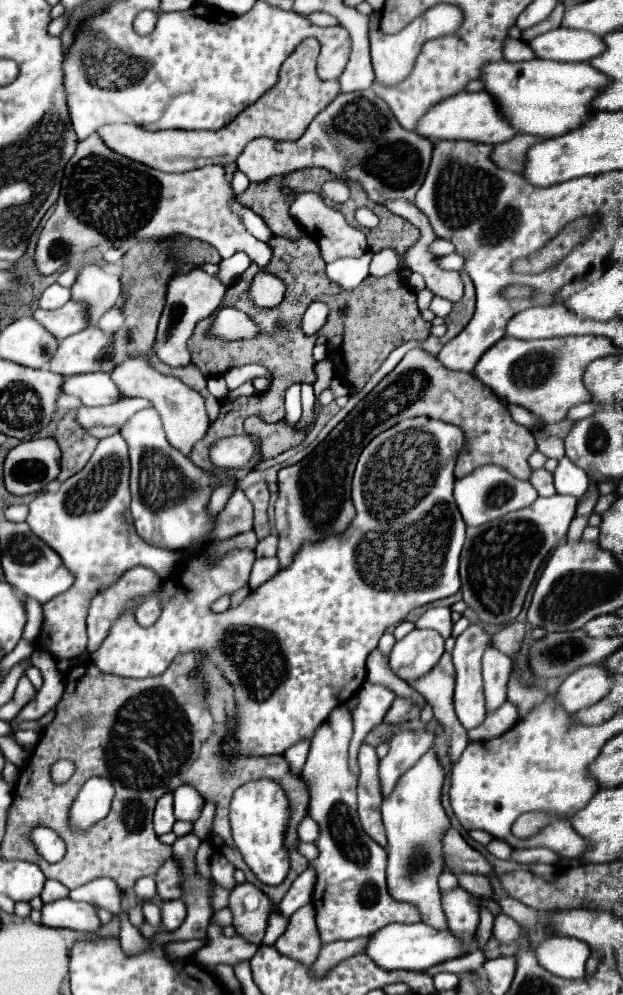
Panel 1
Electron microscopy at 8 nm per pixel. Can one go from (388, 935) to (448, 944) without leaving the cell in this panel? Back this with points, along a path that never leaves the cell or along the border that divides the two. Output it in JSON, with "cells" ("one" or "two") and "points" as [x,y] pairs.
{"cells":"one","points":[[423,944]]}

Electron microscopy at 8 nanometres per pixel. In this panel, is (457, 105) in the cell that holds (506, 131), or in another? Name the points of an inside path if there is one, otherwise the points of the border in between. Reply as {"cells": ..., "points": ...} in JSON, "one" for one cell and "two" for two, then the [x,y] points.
{"cells":"one","points":[[469,103]]}

